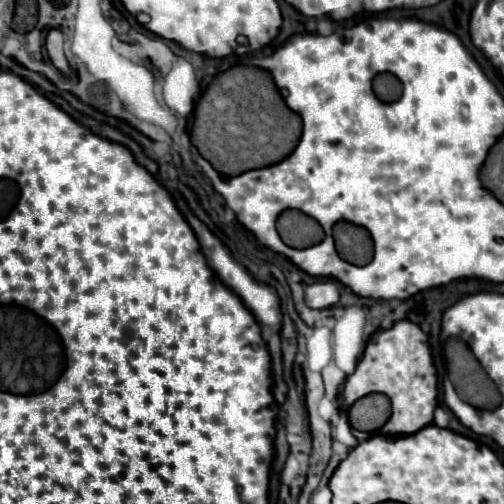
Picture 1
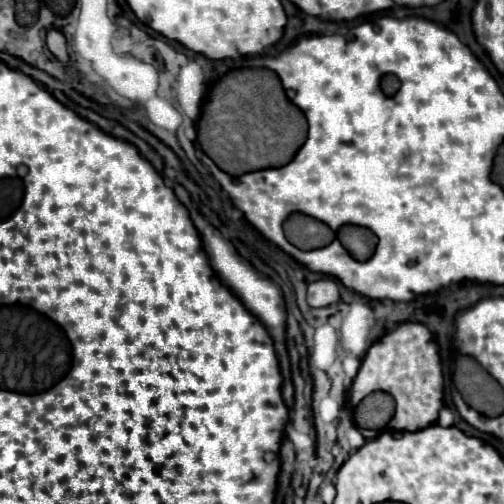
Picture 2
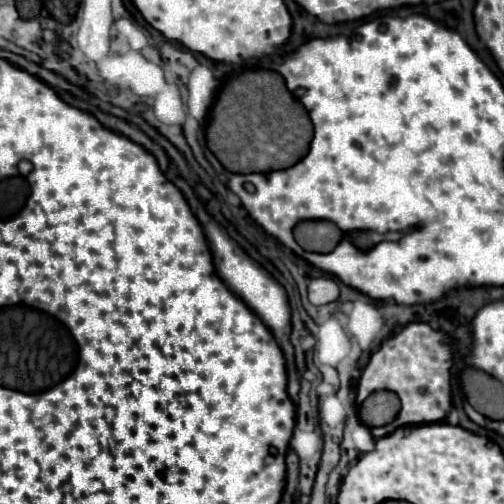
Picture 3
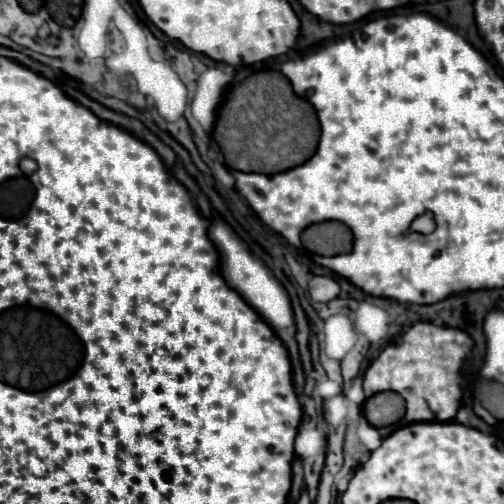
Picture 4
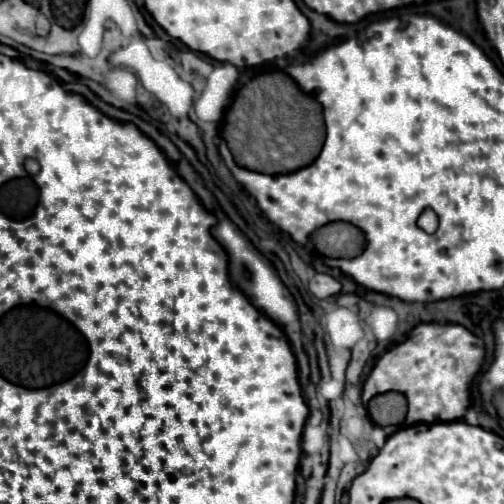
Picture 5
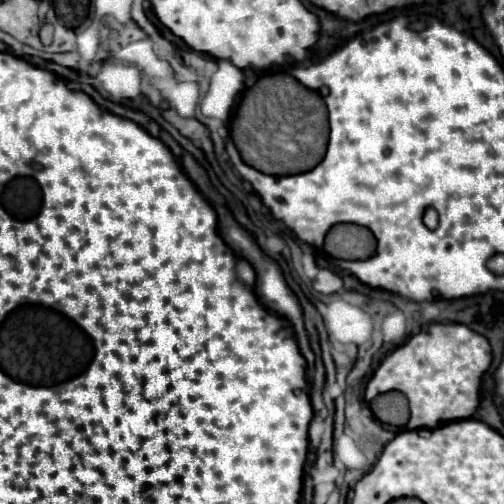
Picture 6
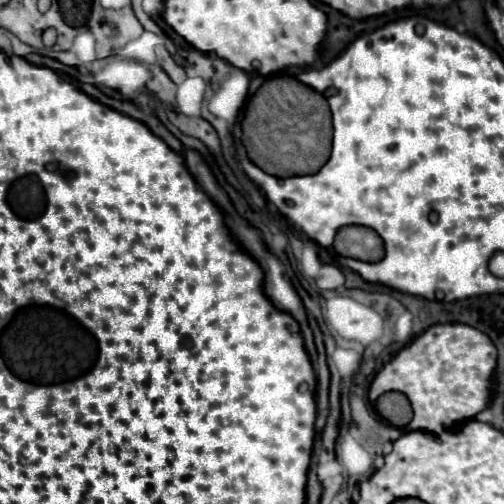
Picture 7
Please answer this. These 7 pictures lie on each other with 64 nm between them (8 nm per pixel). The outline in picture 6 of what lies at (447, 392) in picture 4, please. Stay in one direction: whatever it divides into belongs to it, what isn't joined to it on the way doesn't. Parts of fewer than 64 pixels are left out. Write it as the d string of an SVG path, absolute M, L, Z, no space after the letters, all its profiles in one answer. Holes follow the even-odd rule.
M430 324L404 346L384 358L366 386L366 400L390 390L404 392L410 402L408 430L440 428L444 424L472 418L480 406L482 376L492 364L490 342L464 324Z

